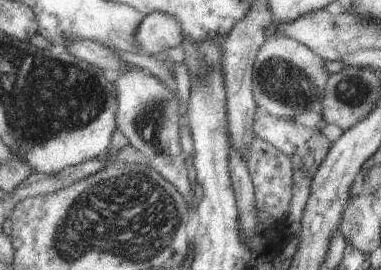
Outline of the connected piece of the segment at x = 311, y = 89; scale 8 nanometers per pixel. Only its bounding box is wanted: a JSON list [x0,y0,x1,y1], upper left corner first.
[255,36,332,119]

